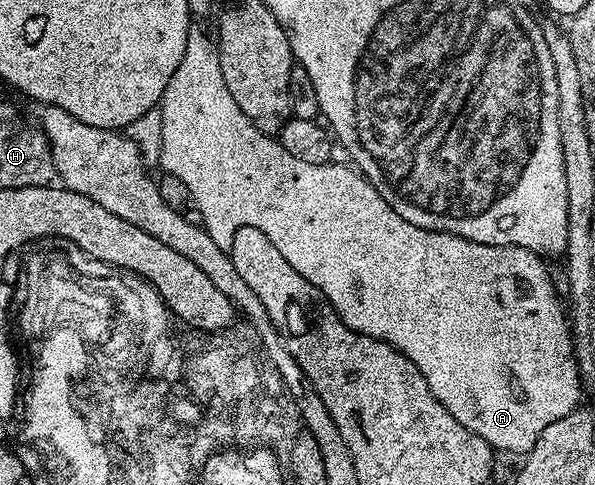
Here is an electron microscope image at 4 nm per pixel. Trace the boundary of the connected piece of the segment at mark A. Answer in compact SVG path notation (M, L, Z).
M193 37L187 42L185 57L177 73L173 73L158 110L161 113L159 167L166 174L177 177L177 181L183 182L189 188L189 193L193 193L202 226L207 228L219 248L230 252L237 229L261 229L261 233L265 233L265 237L269 237L269 241L273 241L273 245L281 249L285 261L289 261L289 265L293 265L293 269L297 269L297 273L301 273L305 281L312 283L330 301L331 307L350 331L358 331L364 338L381 340L387 346L400 351L409 361L413 361L413 365L417 365L421 377L425 377L433 397L437 397L441 406L449 409L454 419L461 421L465 429L477 433L496 452L530 451L546 427L566 419L578 408L575 406L579 403L579 371L575 368L574 357L571 356L571 331L567 328L567 315L563 312L565 303L555 292L553 275L547 272L547 267L543 264L546 263L544 256L524 247L485 245L469 241L460 235L426 230L413 225L398 208L393 209L378 193L379 189L358 170L350 166L338 167L335 163L307 162L293 157L272 136L261 133L261 129L257 129L257 125L253 125L253 121L245 117L237 101L233 101L233 93L229 93L229 85L225 85L223 66L219 63L219 52L214 42L206 43L199 37Z

